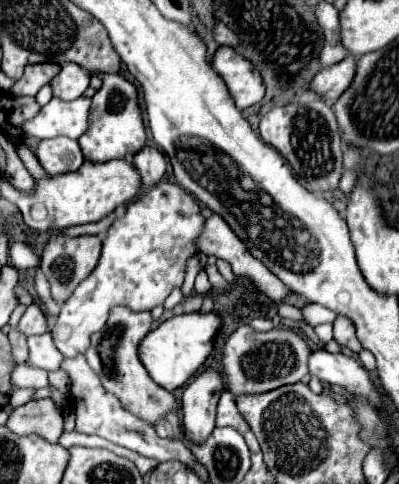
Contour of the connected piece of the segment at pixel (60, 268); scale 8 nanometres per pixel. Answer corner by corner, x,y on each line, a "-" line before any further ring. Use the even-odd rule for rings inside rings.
54,231
50,235
50,239
46,241
44,249
42,249
42,257
40,257
40,269
46,275
50,289
52,289
52,299
56,303
64,303
72,291
76,289
76,285
86,279
100,257
100,237
98,235
80,235
80,237
70,237
64,231

